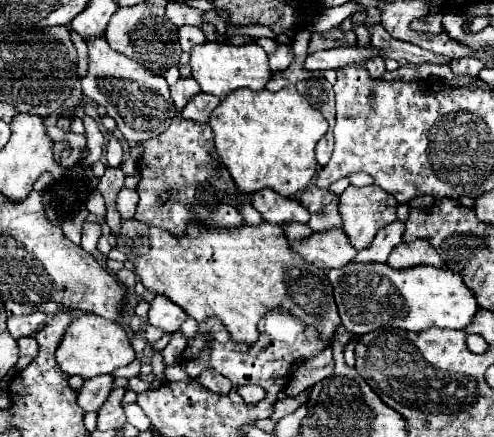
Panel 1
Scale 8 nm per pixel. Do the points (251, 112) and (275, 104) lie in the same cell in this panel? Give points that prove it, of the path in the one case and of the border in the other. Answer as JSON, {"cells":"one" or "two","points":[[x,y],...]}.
{"cells":"one","points":[[254,115]]}

